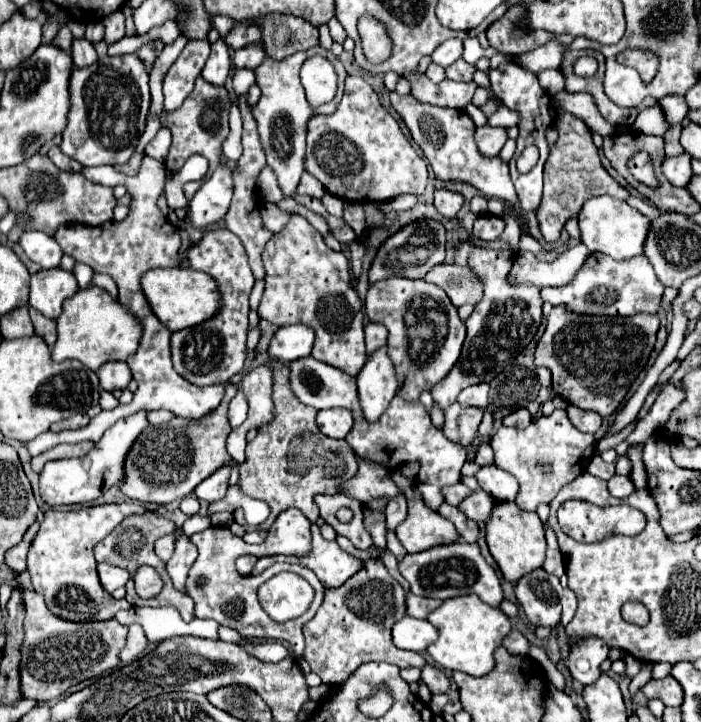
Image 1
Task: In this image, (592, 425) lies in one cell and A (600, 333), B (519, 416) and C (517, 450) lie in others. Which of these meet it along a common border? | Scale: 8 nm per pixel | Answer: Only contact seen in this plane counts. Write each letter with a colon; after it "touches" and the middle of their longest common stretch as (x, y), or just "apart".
A: touches (588, 410)
B: apart
C: touches (574, 425)

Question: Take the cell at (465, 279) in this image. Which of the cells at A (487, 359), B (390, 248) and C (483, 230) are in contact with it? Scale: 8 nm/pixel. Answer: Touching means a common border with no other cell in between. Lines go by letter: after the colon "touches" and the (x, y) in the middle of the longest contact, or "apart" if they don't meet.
A: touches (481, 280)
B: touches (432, 267)
C: apart

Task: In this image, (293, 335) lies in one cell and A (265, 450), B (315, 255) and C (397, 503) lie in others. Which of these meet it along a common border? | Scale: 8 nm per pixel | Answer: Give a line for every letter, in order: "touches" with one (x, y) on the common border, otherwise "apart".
A: touches (278, 360)
B: touches (306, 325)
C: apart

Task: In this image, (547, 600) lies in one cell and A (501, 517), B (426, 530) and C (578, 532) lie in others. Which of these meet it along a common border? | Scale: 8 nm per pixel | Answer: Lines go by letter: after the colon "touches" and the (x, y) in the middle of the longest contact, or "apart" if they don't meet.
A: touches (527, 573)
B: apart
C: apart

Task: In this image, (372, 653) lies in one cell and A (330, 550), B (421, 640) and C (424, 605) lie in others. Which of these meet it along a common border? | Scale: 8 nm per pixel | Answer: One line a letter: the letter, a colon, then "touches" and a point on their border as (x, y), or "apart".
A: touches (347, 579)
B: touches (399, 647)
C: touches (405, 603)

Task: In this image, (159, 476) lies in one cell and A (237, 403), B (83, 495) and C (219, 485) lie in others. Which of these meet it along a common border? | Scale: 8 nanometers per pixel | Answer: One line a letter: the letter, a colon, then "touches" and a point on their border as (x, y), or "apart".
A: touches (227, 409)
B: touches (127, 453)
C: touches (209, 475)

